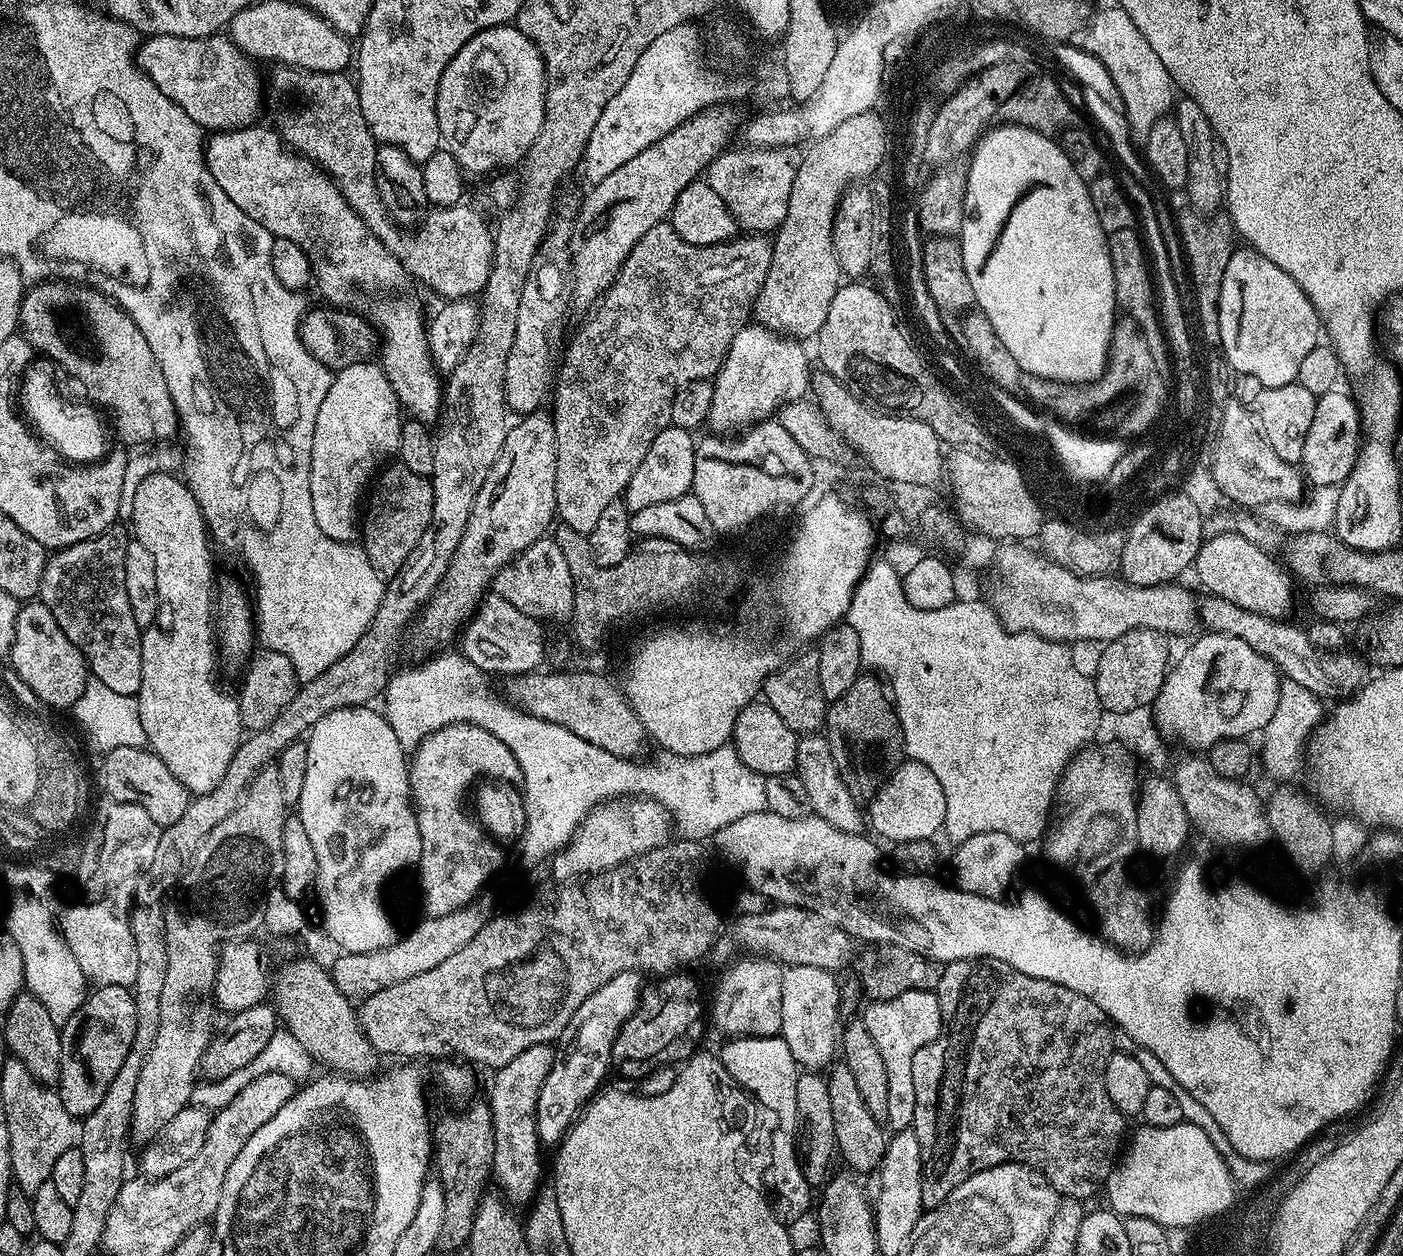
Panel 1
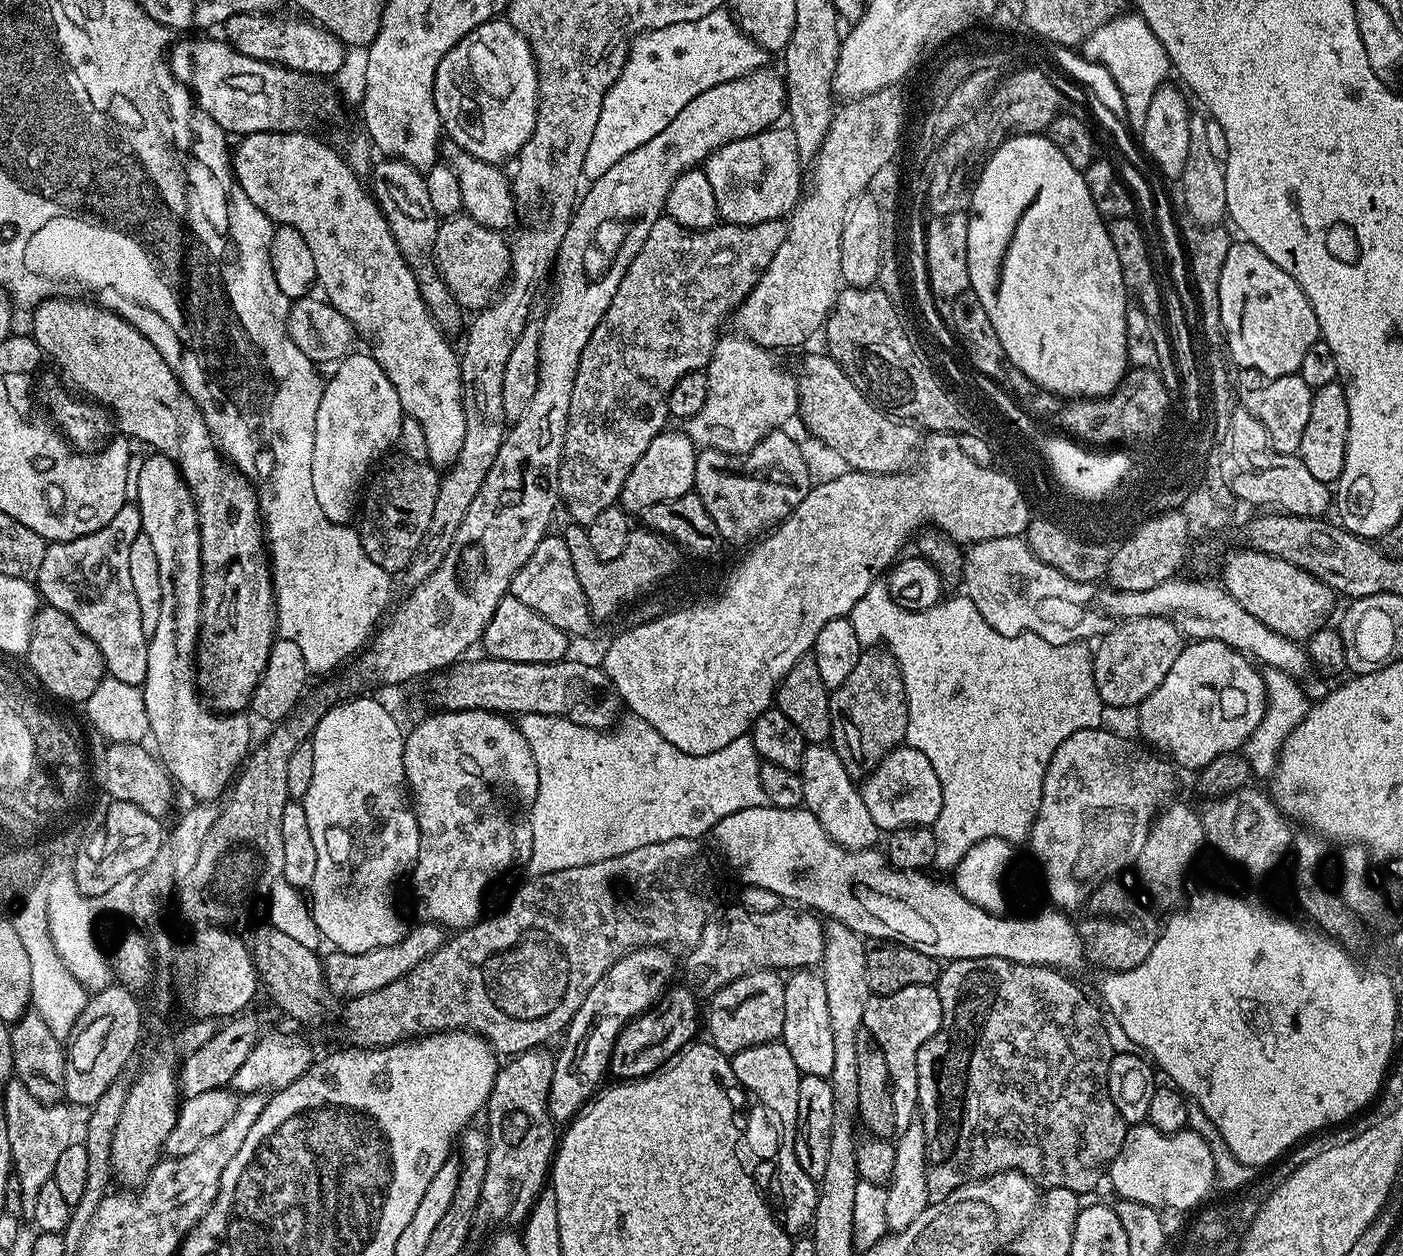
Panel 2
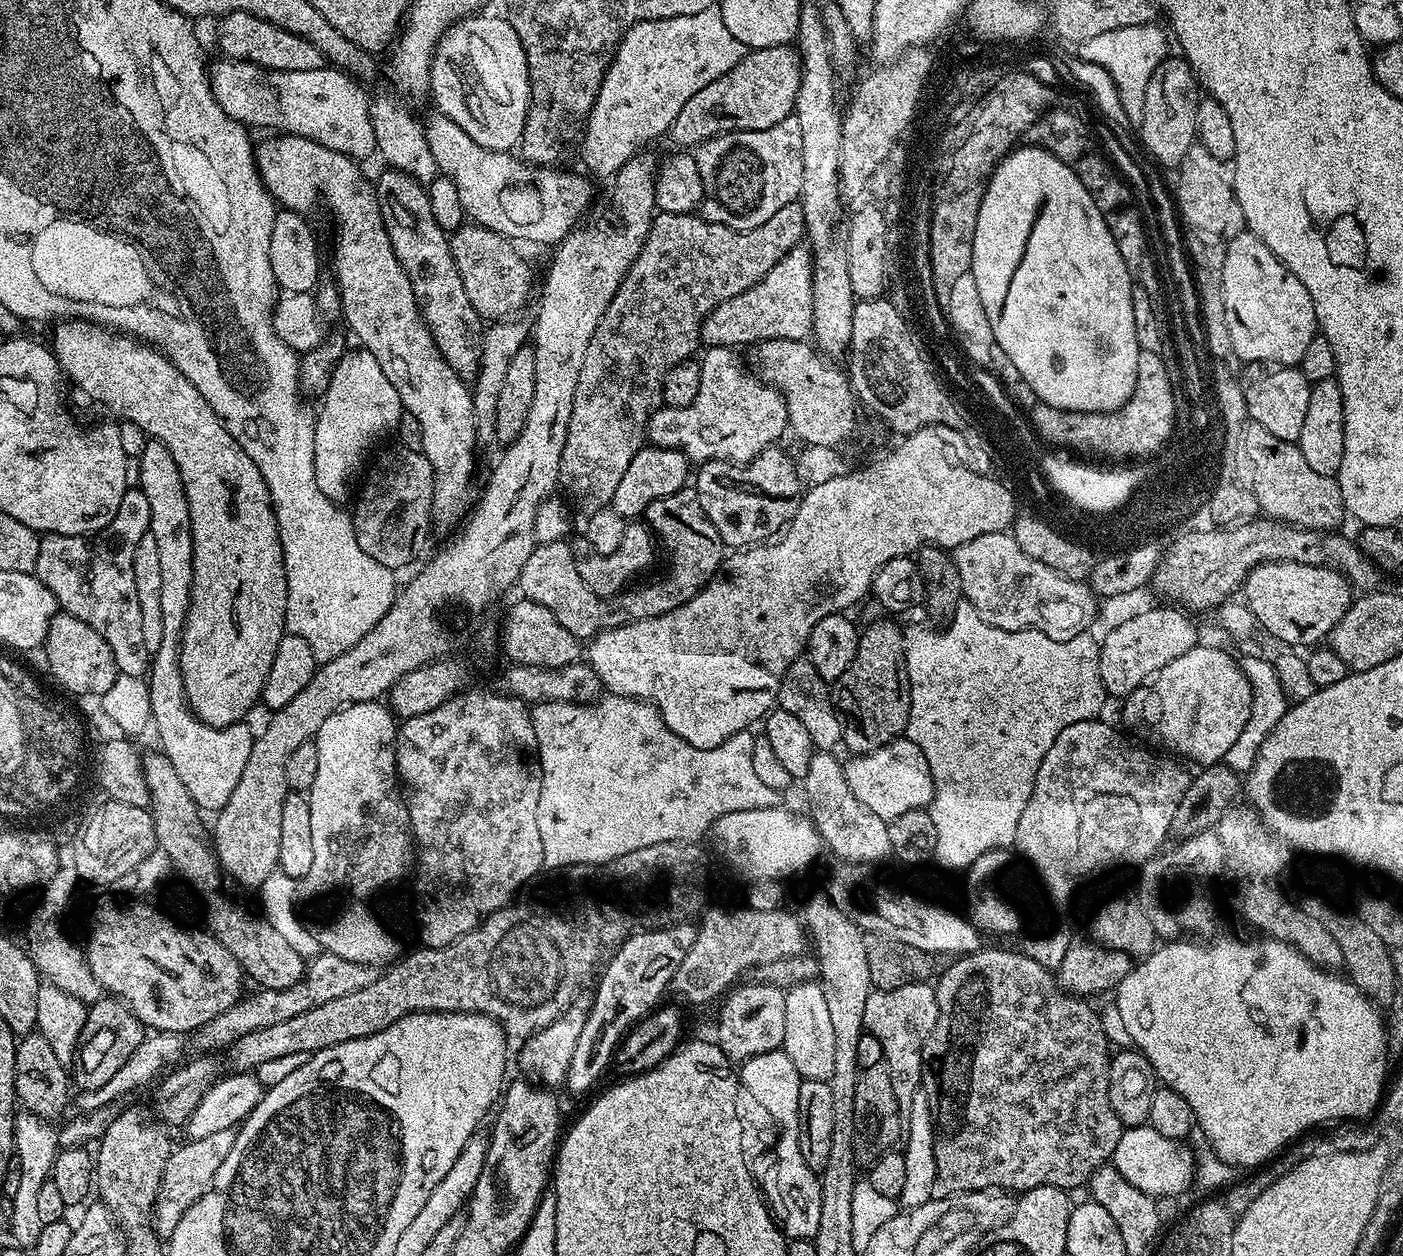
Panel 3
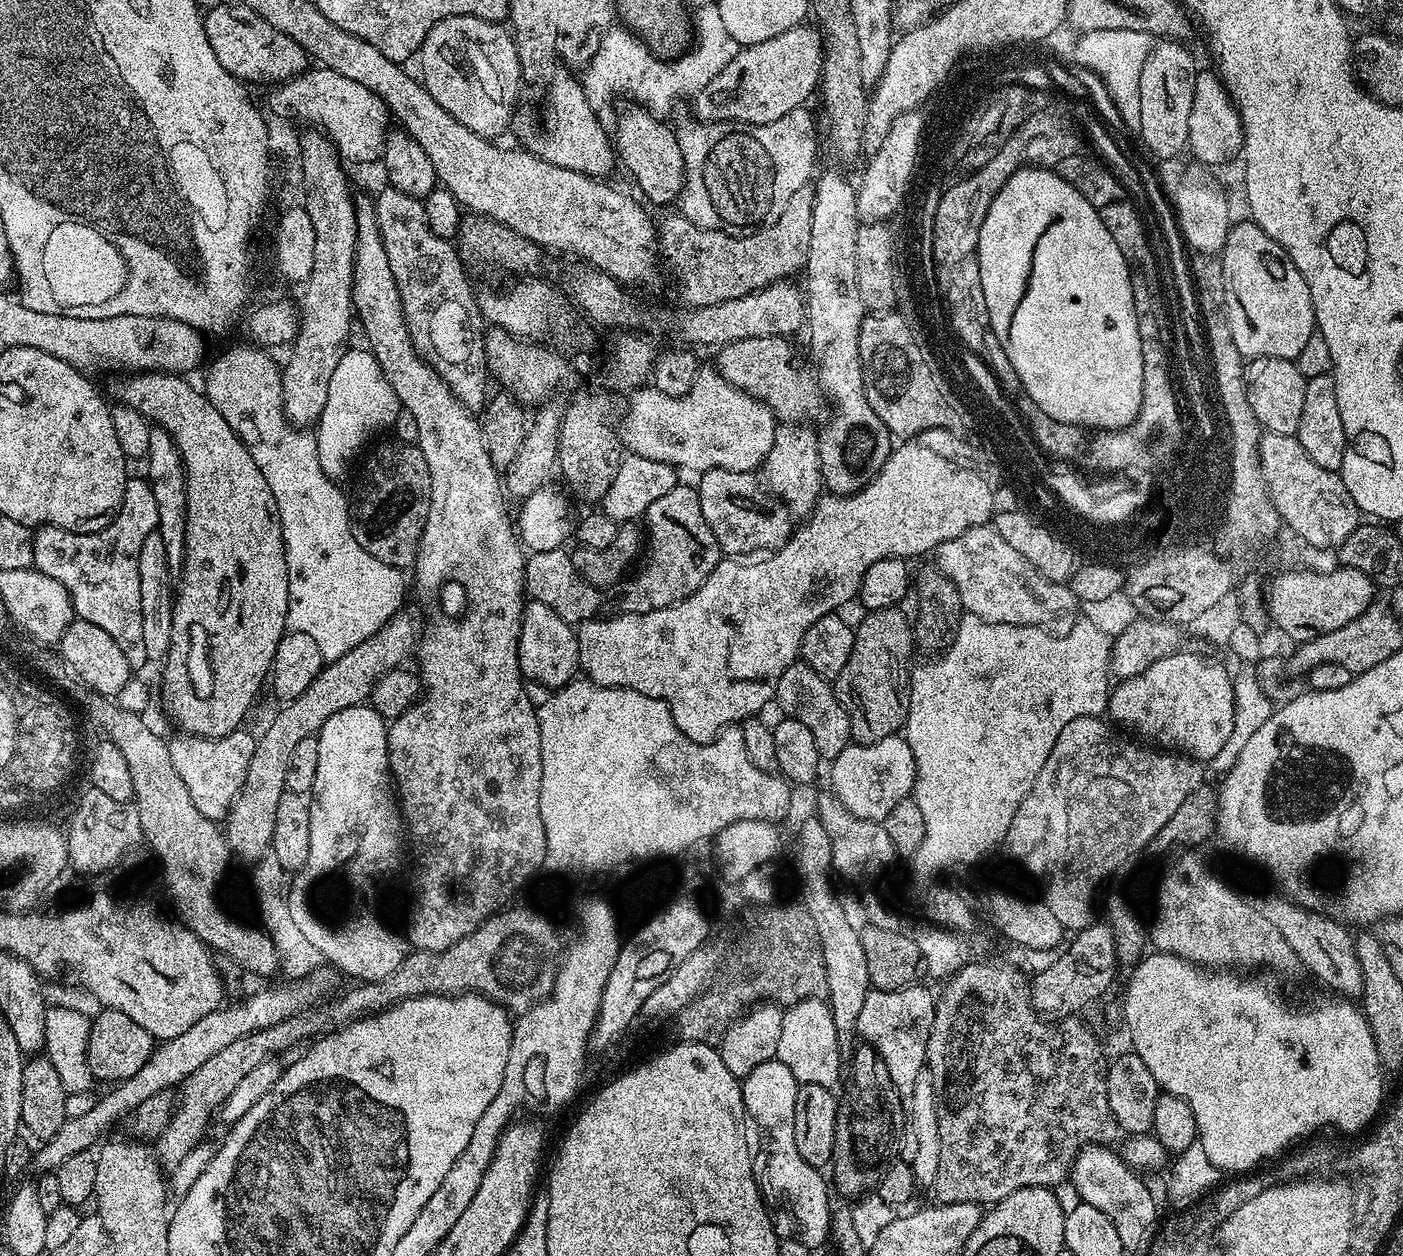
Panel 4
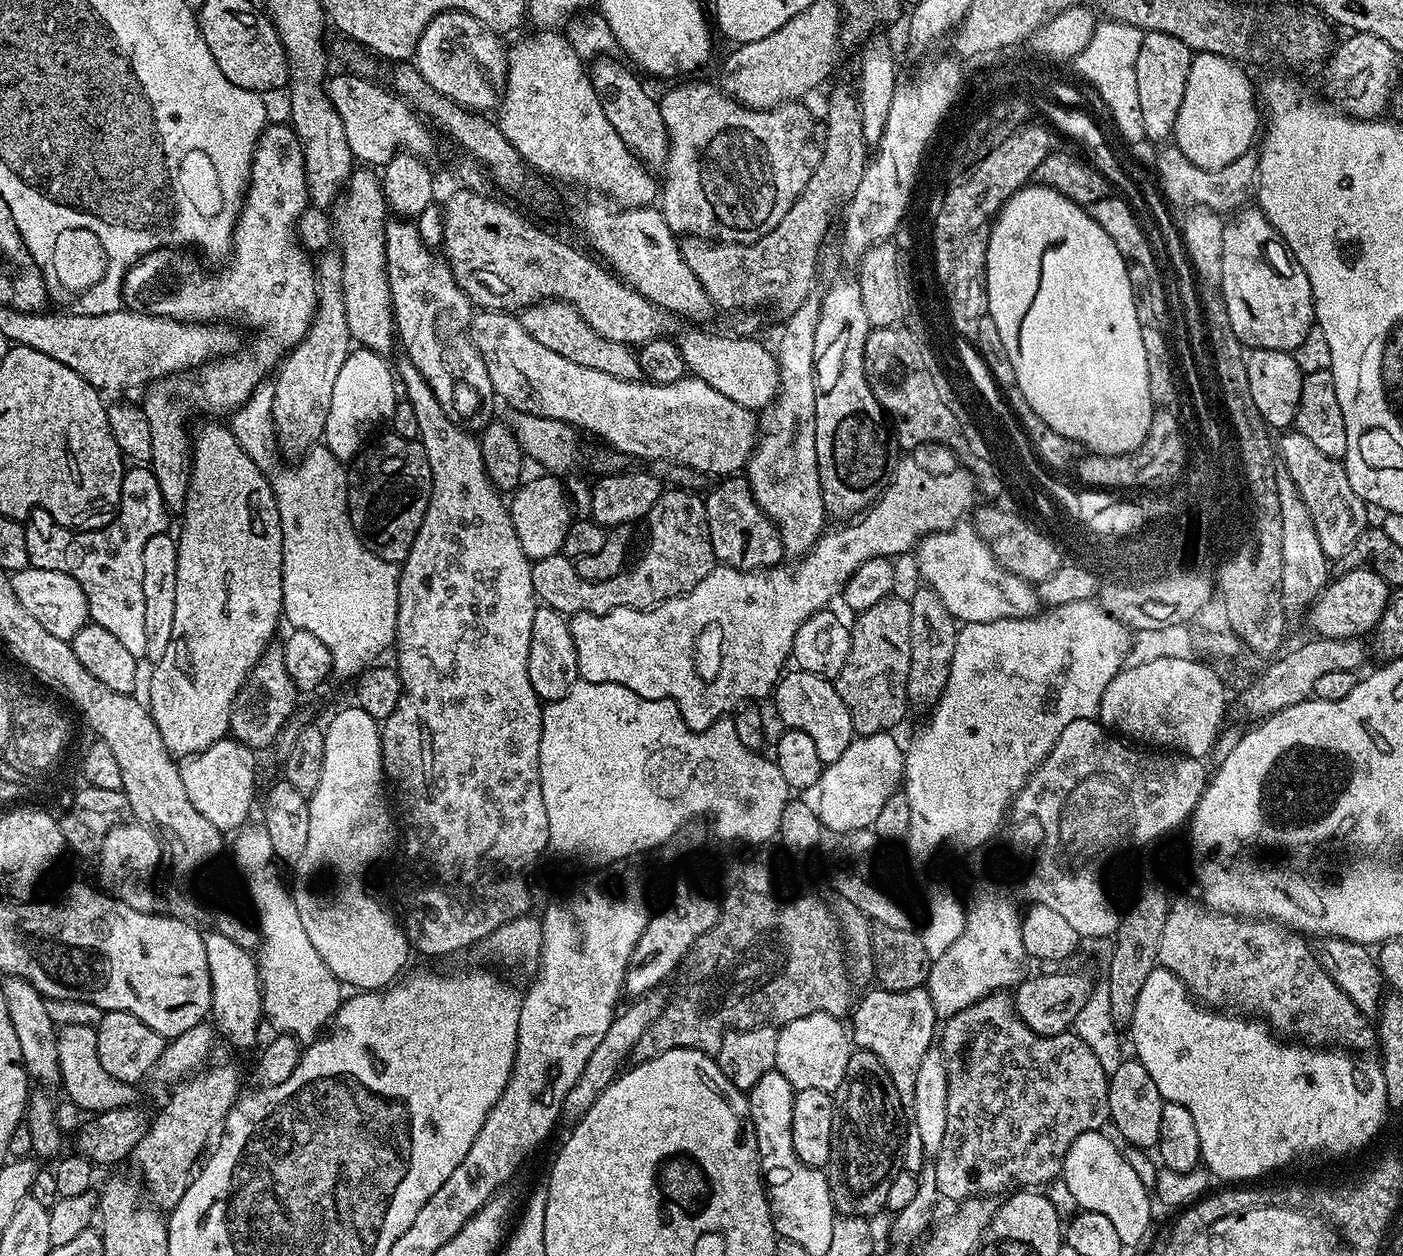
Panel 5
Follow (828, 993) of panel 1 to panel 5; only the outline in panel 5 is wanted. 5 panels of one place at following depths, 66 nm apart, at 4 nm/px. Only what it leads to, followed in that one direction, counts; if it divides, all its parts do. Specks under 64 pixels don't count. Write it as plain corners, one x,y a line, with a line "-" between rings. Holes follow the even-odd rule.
819,1012
794,1018
778,1031
778,1058
775,1071
781,1072
796,1092
822,1090
835,1093
846,1074
846,1066
854,1051
850,1032
837,1017

